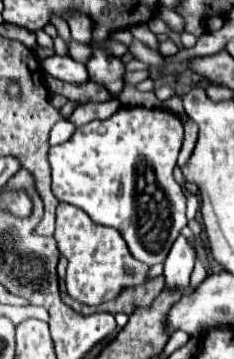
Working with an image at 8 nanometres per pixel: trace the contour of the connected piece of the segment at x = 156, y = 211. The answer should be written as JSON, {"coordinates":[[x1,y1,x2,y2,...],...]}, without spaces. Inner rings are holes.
{"coordinates":[[120,107,110,119,90,121,76,129,72,139,50,149,48,159,52,167,52,191,58,201,72,203,88,213,98,225,108,225,120,231,134,259,148,267,164,263,172,243,180,235,186,219,186,197,180,183,174,179,176,159,182,147,184,131,180,119,164,109]]}

